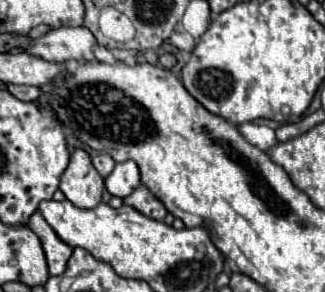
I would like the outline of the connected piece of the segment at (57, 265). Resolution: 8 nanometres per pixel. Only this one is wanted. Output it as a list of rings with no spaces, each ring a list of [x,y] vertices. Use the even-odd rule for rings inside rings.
[[[40,212],[32,214],[32,218],[28,222],[28,228],[38,234],[38,238],[40,238],[42,246],[44,246],[50,276],[60,276],[64,272],[64,268],[66,268],[66,260],[70,258],[72,248],[68,244],[64,244],[56,236],[56,232],[48,226],[48,222],[44,222],[44,218],[42,218]]]

